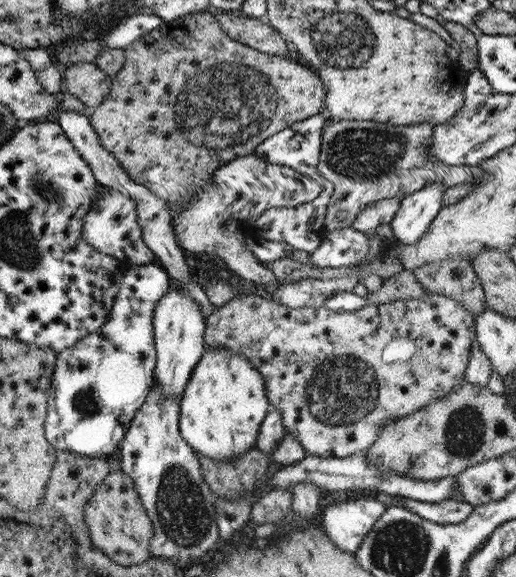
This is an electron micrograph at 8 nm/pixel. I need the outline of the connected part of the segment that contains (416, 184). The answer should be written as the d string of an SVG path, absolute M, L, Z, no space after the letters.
M328 120L320 134L320 148L318 164L319 174L326 178L333 187L333 194L326 204L323 218L324 232L331 234L334 230L351 226L351 221L357 217L357 213L365 209L375 200L399 197L421 189L429 183L441 183L444 189L449 189L456 184L471 185L481 178L478 168L468 165L450 166L438 162L437 158L431 158L427 154L429 147L429 135L433 133L433 126L429 122L411 124L409 126L391 126L380 122L353 122L353 120Z

